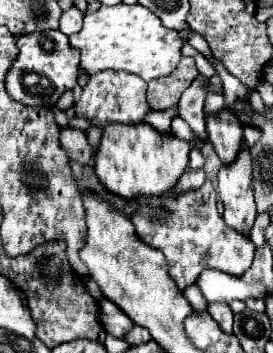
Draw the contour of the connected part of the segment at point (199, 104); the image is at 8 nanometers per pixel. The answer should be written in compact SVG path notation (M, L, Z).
M200 75L192 87L188 87L182 93L182 99L178 103L178 115L192 127L192 131L206 139L206 127L204 127L204 99L208 93L208 79Z

